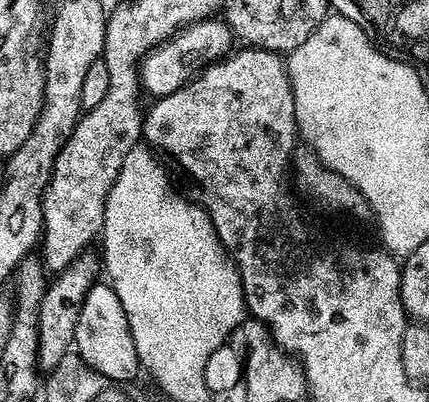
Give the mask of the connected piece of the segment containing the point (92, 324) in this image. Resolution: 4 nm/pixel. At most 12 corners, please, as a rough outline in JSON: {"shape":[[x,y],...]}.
{"shape":[[108,283],[87,291],[77,356],[107,379],[139,373],[123,303]]}

